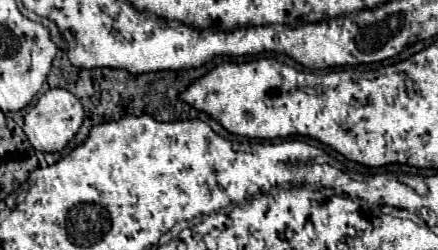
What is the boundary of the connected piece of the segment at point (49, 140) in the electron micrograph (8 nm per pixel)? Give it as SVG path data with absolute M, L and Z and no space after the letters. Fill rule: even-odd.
M51 88L25 114L23 132L25 132L29 144L35 150L39 150L39 152L59 152L77 134L77 130L79 130L81 124L83 124L83 108L81 108L81 102L71 92L67 92L63 88Z

